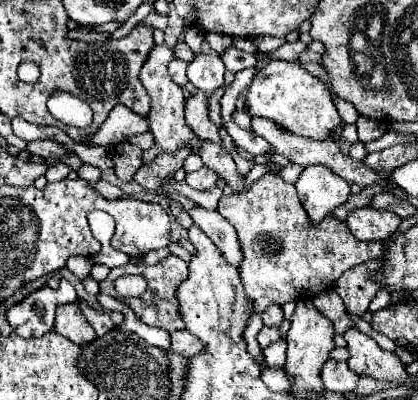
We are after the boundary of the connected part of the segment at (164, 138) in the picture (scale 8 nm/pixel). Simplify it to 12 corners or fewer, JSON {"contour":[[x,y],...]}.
{"contour":[[155,44],[141,68],[151,96],[151,162],[181,146],[199,150],[185,124],[185,98],[167,74],[173,50]]}

